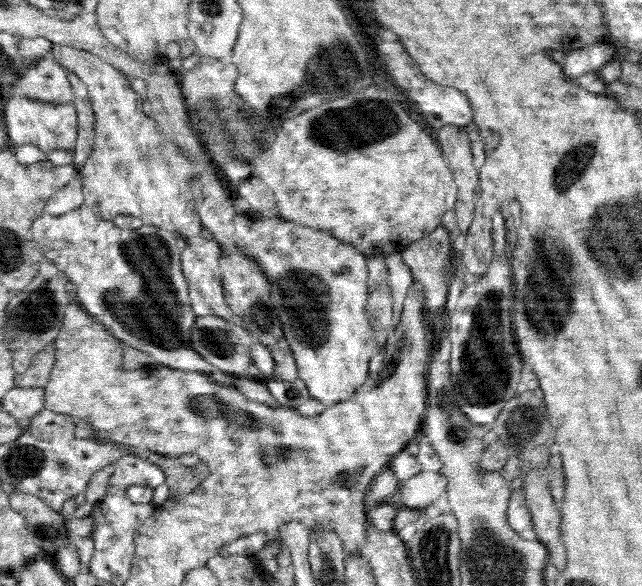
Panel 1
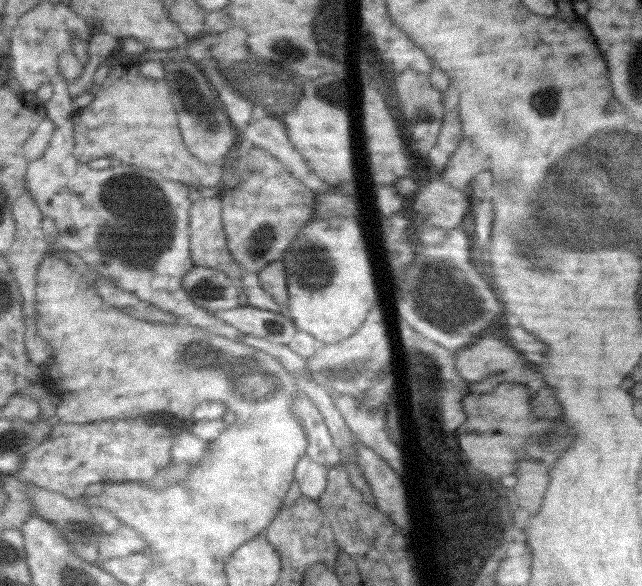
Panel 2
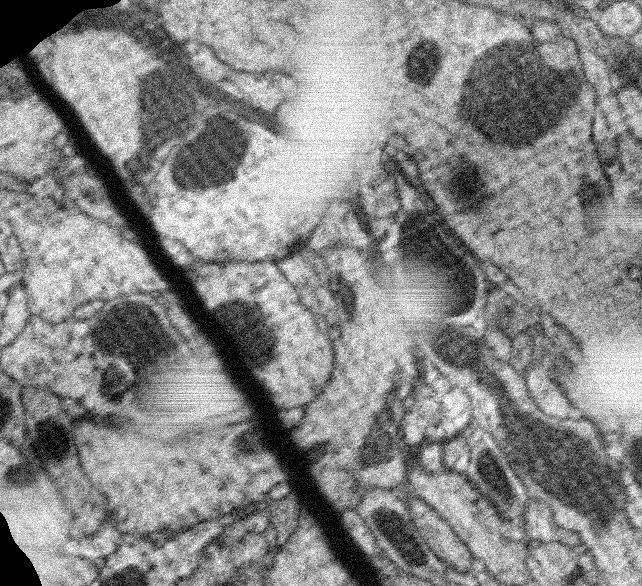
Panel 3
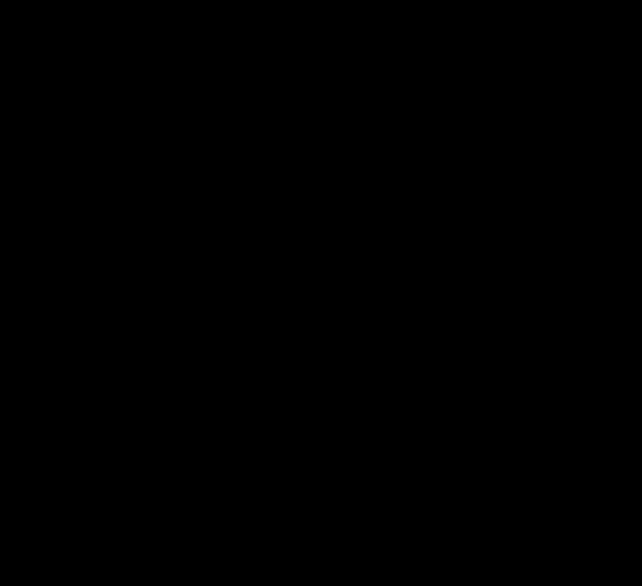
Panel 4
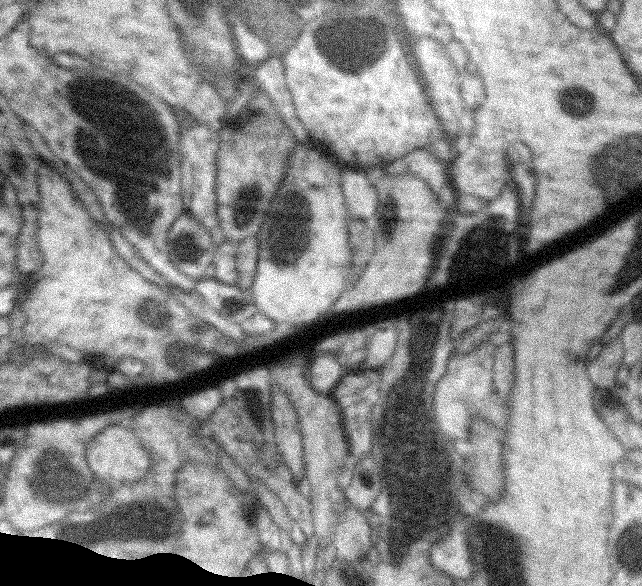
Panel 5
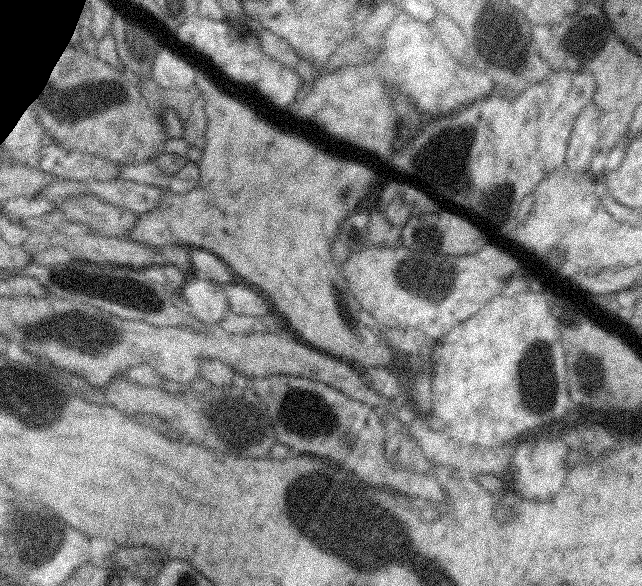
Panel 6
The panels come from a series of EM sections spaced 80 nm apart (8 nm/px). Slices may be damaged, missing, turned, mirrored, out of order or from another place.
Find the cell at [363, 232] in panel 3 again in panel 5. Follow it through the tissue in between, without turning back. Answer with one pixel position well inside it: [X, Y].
[424, 164]

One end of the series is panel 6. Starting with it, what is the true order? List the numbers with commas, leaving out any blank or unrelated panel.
6, 1, 3, 5, 2

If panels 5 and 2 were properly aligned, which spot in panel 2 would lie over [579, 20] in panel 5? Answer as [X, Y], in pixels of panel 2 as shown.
[548, 13]

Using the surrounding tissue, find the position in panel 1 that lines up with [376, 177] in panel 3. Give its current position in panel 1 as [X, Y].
[484, 232]

